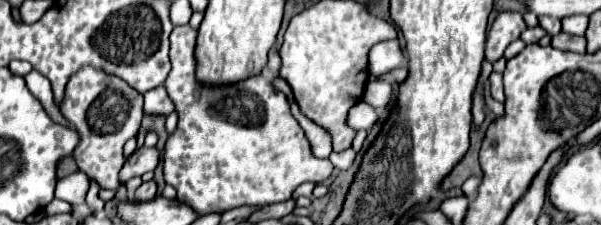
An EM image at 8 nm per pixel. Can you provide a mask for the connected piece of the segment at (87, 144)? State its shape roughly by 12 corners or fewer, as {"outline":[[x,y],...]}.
{"outline":[[82,66],[60,112],[76,128],[78,168],[118,188],[122,146],[144,96]]}

